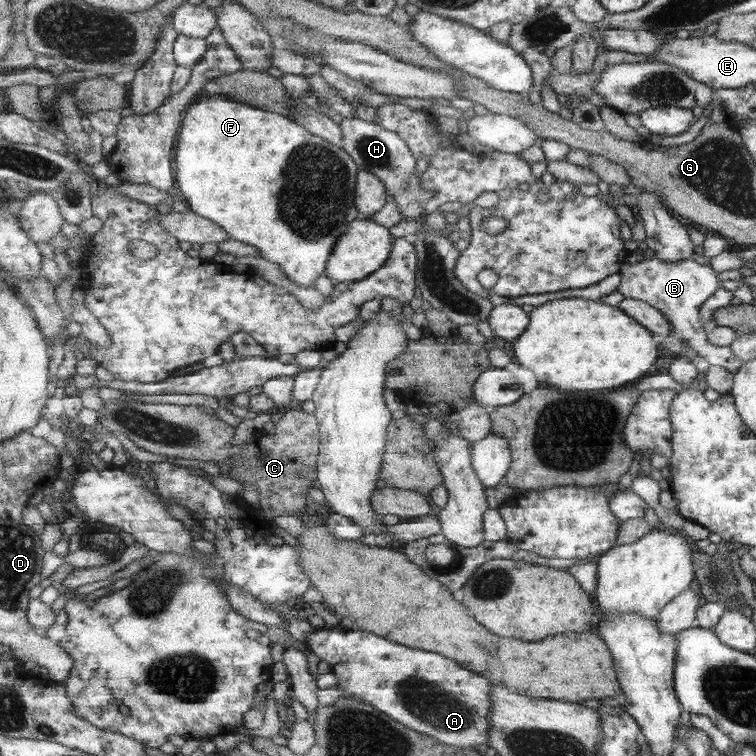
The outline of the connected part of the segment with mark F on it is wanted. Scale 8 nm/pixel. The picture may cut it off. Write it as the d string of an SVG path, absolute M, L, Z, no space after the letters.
M222 94L211 97L201 96L199 100L189 105L179 129L175 166L177 171L177 193L189 204L191 210L195 211L199 216L221 225L229 233L229 238L257 247L259 256L279 264L287 278L298 286L313 288L313 282L323 272L327 272L327 263L334 252L335 243L337 243L341 234L345 232L346 226L351 221L367 218L367 215L359 212L358 206L355 204L356 184L360 168L345 149L327 141L325 138L321 138L319 135L313 134L306 127L287 117L287 115L263 110L262 107L254 107Z

